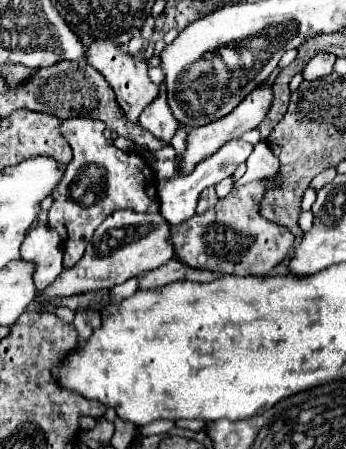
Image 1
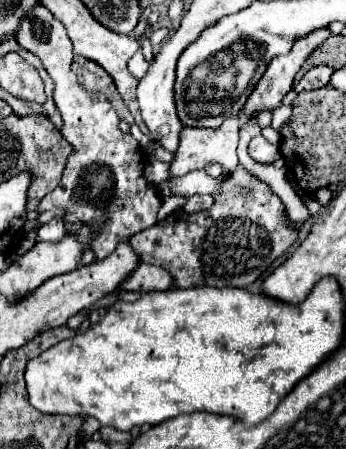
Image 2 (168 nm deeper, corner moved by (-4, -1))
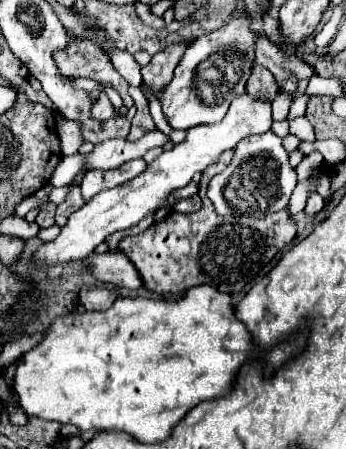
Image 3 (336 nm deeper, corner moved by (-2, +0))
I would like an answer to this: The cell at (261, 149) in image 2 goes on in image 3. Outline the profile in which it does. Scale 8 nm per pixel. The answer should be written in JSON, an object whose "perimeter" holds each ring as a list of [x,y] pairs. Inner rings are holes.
{"perimeter":[[[269,130],[241,140],[241,150],[235,150],[231,164],[209,182],[207,196],[219,216],[265,218],[287,206],[295,186],[297,174],[289,166],[289,152],[283,148],[283,140]]]}

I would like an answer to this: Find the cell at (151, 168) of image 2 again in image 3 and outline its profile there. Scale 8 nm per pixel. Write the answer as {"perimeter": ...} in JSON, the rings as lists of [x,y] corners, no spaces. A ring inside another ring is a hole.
{"perimeter":[[[137,158],[137,160],[125,162],[123,166],[119,166],[115,170],[89,170],[89,172],[85,172],[85,176],[81,180],[81,194],[85,200],[91,200],[101,190],[115,188],[115,186],[121,186],[121,184],[133,180],[137,174],[141,174],[145,170],[145,166],[147,166],[147,162]]]}

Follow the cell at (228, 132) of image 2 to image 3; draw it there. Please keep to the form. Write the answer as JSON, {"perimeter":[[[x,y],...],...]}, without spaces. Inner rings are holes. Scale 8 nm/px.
{"perimeter":[[[251,94],[235,96],[229,112],[225,118],[217,124],[205,124],[195,126],[193,130],[187,130],[185,142],[173,146],[173,150],[163,152],[157,156],[143,174],[133,178],[133,182],[127,182],[125,186],[117,186],[113,190],[103,190],[93,200],[89,200],[83,208],[73,212],[69,216],[69,222],[63,226],[63,232],[59,238],[47,242],[37,254],[37,262],[43,266],[53,266],[57,262],[67,264],[73,260],[87,258],[105,238],[113,232],[127,230],[131,226],[137,226],[145,216],[157,212],[159,208],[167,206],[167,198],[187,186],[193,178],[193,174],[203,172],[207,166],[211,166],[225,150],[235,148],[239,140],[251,136],[251,134],[263,134],[271,128],[271,100],[267,98],[253,98]]]}

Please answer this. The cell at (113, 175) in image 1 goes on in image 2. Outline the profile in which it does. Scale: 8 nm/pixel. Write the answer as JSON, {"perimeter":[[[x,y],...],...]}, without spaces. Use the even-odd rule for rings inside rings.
{"perimeter":[[[39,5],[27,19],[21,21],[21,29],[15,39],[23,49],[35,53],[51,75],[55,83],[55,105],[63,117],[61,135],[75,147],[75,155],[71,155],[61,183],[41,199],[39,211],[61,207],[67,215],[75,215],[85,225],[91,225],[97,217],[107,215],[99,221],[99,225],[95,225],[99,235],[91,245],[95,259],[103,259],[115,249],[117,241],[129,239],[131,235],[157,223],[161,195],[143,175],[147,157],[143,155],[139,143],[119,129],[119,117],[107,99],[103,95],[89,95],[77,83],[69,69],[73,59],[71,41],[63,23],[59,23],[51,11]]]}

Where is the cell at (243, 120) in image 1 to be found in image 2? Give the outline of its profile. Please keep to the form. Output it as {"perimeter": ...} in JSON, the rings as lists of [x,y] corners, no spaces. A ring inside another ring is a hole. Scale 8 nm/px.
{"perimeter":[[[313,31],[313,35],[305,35],[303,39],[299,39],[299,43],[295,43],[291,53],[287,53],[283,57],[275,57],[269,63],[261,81],[257,83],[255,91],[249,95],[249,99],[243,107],[245,117],[253,119],[263,111],[269,111],[269,113],[275,111],[281,105],[283,97],[291,91],[293,77],[301,69],[307,55],[317,45],[321,45],[327,37],[329,37],[329,31]]]}

